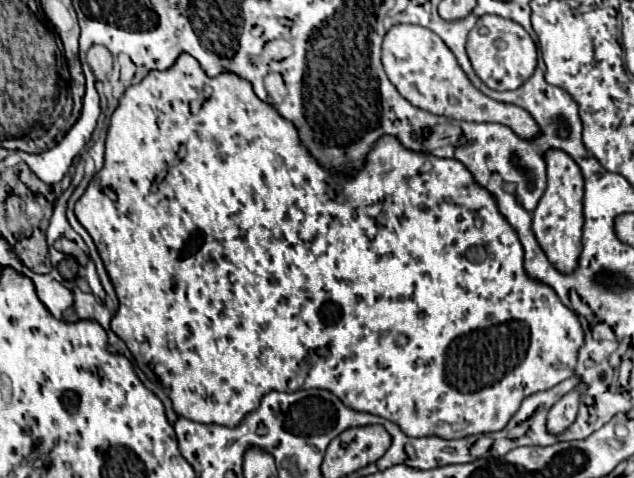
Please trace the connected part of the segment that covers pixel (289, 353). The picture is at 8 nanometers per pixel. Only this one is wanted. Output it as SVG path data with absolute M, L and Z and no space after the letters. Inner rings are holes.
M182 53L170 69L150 71L142 83L126 89L110 119L106 161L98 179L100 185L88 185L74 211L94 239L120 301L112 319L112 331L128 345L136 361L154 373L162 391L170 397L174 411L186 419L236 427L248 413L258 409L266 393L288 391L294 373L300 373L300 365L308 361L306 389L332 391L346 407L384 417L396 423L408 437L462 439L504 429L526 397L552 389L574 375L578 349L584 345L578 315L568 311L552 289L526 277L518 235L498 213L494 197L474 185L472 173L460 161L406 151L394 137L382 137L370 151L360 175L350 181L330 177L298 145L294 125L282 119L274 107L260 101L248 81L234 77L234 73L222 73L222 77L210 79L202 73L194 57ZM398 335L406 335L408 343L396 345Z

